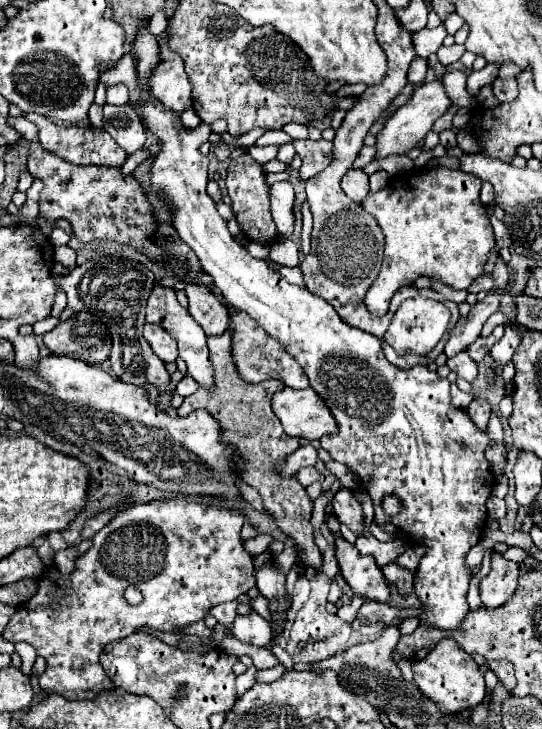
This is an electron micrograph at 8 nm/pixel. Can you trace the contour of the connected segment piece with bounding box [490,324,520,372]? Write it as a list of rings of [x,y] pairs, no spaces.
[[[506,324],[504,336],[490,350],[490,356],[492,356],[498,372],[512,360],[512,354],[518,348],[518,344],[520,344],[520,334],[514,328],[510,328],[510,324]]]

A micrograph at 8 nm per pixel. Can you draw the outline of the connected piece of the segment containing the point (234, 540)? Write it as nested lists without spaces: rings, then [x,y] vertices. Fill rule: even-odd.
[[[186,500],[130,504],[92,538],[92,548],[76,560],[74,572],[62,574],[58,568],[48,568],[38,578],[38,590],[30,600],[16,608],[2,638],[14,644],[28,642],[36,648],[38,656],[46,658],[46,670],[40,682],[46,694],[60,694],[68,700],[92,700],[114,686],[100,666],[100,654],[106,644],[122,640],[142,626],[182,636],[184,626],[204,620],[210,614],[210,608],[236,600],[254,586],[254,558],[240,542],[242,524],[244,516],[240,512]],[[128,586],[136,586],[142,592],[142,604],[130,606],[126,602],[124,590]]]

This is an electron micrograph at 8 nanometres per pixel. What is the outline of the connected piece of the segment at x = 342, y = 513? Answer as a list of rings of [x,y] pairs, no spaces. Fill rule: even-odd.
[[[340,490],[334,496],[332,506],[334,506],[334,514],[340,518],[340,522],[350,526],[350,530],[354,534],[362,534],[364,532],[362,508],[360,508],[360,502],[354,498],[352,490]]]

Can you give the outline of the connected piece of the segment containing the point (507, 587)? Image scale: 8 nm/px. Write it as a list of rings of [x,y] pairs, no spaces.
[[[492,552],[492,568],[479,584],[480,599],[486,608],[498,608],[508,602],[518,584],[520,564],[506,560],[500,552]]]

